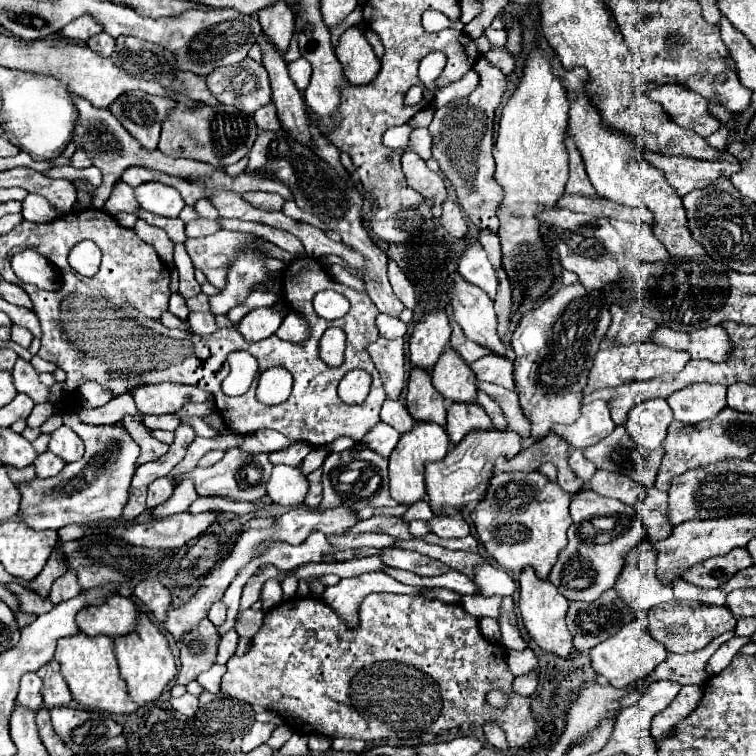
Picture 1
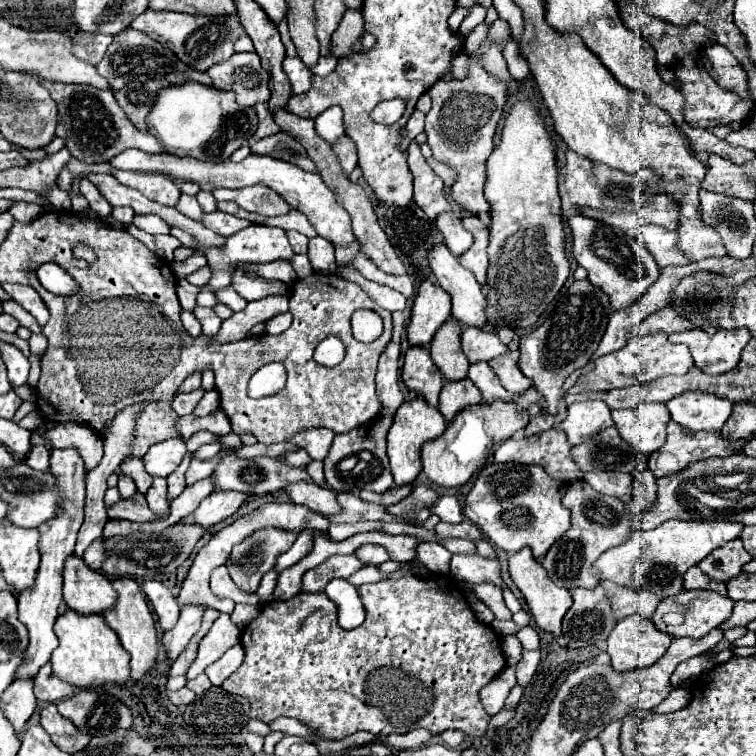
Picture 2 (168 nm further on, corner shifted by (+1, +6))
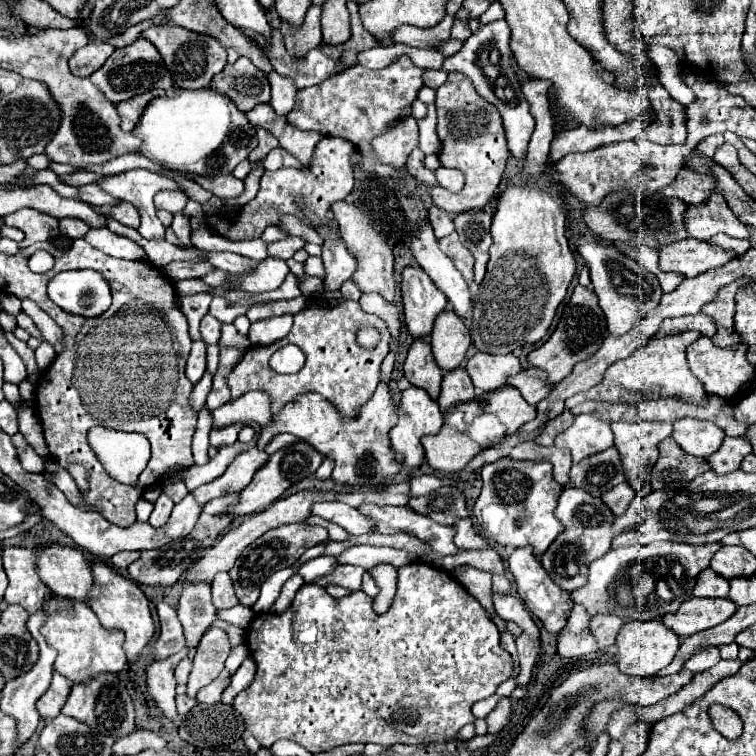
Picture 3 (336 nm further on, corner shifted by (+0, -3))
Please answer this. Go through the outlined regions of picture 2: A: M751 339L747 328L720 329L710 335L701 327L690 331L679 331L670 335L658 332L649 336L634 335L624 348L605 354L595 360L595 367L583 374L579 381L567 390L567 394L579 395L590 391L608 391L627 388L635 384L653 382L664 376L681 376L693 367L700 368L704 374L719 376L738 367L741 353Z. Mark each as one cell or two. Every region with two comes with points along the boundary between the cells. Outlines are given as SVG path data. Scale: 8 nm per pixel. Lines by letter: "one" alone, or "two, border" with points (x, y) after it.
A: two, border (669, 335), (668, 338), (671, 341), (676, 343), (683, 342), (687, 346), (695, 366)

